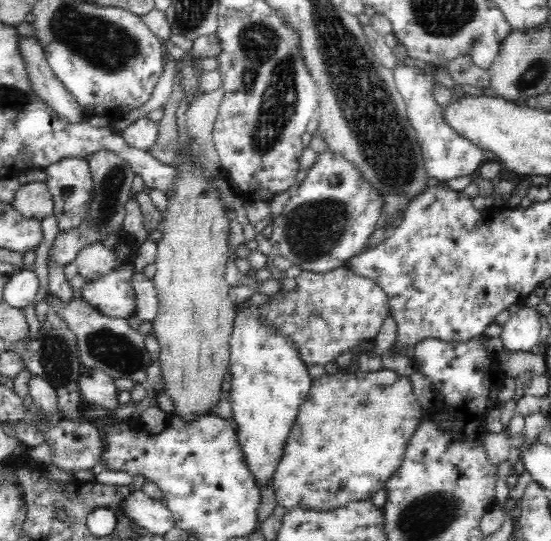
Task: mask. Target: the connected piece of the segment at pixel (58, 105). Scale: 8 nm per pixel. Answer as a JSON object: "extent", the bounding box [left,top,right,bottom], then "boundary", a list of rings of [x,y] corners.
{"extent":[17,34,88,123],"boundary":[[[20,34],[17,37],[17,50],[21,53],[23,64],[32,87],[32,90],[45,102],[49,107],[55,110],[55,113],[69,123],[75,121],[86,120],[88,113],[77,103],[77,100],[66,89],[63,83],[57,79],[53,70],[48,64],[45,52],[42,50],[41,44],[38,43],[34,36],[26,38]]]}

